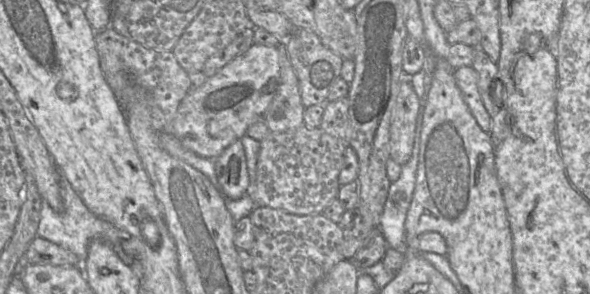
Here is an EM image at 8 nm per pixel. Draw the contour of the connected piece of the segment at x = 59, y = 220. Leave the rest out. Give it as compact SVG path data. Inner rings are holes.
M61 173L59 186L64 204L63 211L57 212L53 210L46 201L42 200L40 222L37 229L38 237L74 253L82 260L86 258L89 242L95 238L104 239L114 247L115 244L120 244L124 238L131 237L127 232L118 229L108 221L93 214Z

